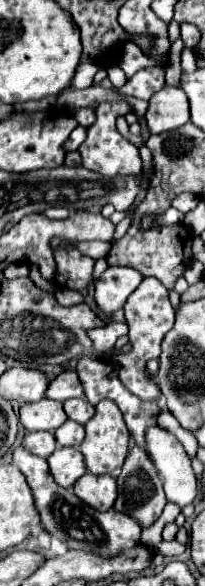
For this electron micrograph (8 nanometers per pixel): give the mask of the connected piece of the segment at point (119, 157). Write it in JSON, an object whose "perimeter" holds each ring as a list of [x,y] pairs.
{"perimeter":[[[114,101],[101,103],[101,106],[95,108],[95,122],[87,128],[87,138],[85,142],[79,146],[79,154],[81,154],[81,166],[89,168],[97,174],[103,174],[107,178],[113,176],[139,176],[141,174],[141,156],[139,150],[125,140],[117,126],[115,120],[117,117],[134,112],[133,107],[126,101]]]}

